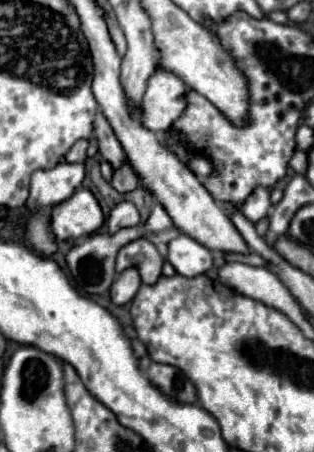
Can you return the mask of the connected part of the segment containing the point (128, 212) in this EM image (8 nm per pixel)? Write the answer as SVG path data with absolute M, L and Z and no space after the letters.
M131 202L117 204L107 218L109 234L115 234L121 228L129 228L129 226L137 226L137 224L141 224L141 216L139 216L135 204L131 204Z

